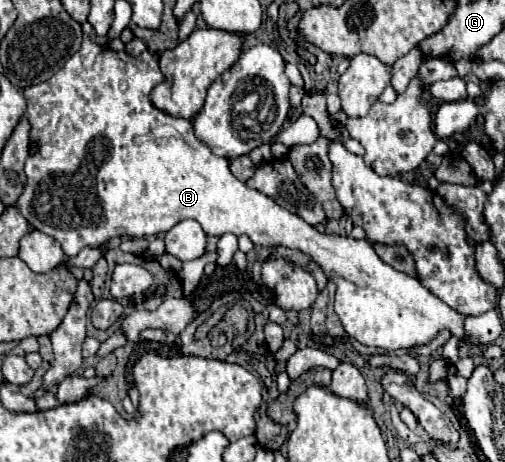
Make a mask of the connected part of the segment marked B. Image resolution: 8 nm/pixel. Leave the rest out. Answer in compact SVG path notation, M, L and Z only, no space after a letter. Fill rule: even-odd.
M84 37L80 51L72 55L72 59L68 59L58 73L44 83L22 89L28 101L26 117L32 127L30 139L38 149L26 161L28 181L18 199L18 209L34 229L40 229L42 233L60 241L64 253L74 257L80 249L98 247L112 237L152 237L170 231L178 221L194 219L210 237L234 233L236 237L248 235L254 245L262 247L284 245L300 249L322 267L330 281L336 283L334 311L344 331L362 345L386 351L412 349L428 345L440 331L446 329L454 337L464 339L466 315L432 295L416 277L386 265L364 239L320 233L296 213L290 213L274 203L268 195L238 181L230 173L228 161L214 155L196 139L190 121L170 117L150 103L150 91L162 81L164 75L150 51L140 53L134 59L124 51L116 53L110 47L96 45Z

